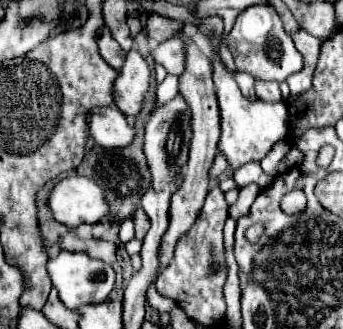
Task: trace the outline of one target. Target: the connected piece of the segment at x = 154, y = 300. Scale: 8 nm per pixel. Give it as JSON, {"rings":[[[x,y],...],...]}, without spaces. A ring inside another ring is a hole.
{"rings":[[[152,284],[146,292],[148,292],[148,294],[146,294],[146,300],[148,300],[148,304],[150,304],[152,308],[156,308],[158,312],[166,312],[166,310],[170,310],[172,300],[170,300],[170,298],[160,296],[160,294],[156,292],[156,288],[154,288],[154,284]]]}

